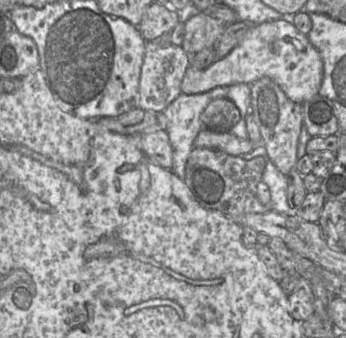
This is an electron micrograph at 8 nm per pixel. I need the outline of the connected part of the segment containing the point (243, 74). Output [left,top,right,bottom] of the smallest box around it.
[181,17,323,104]

